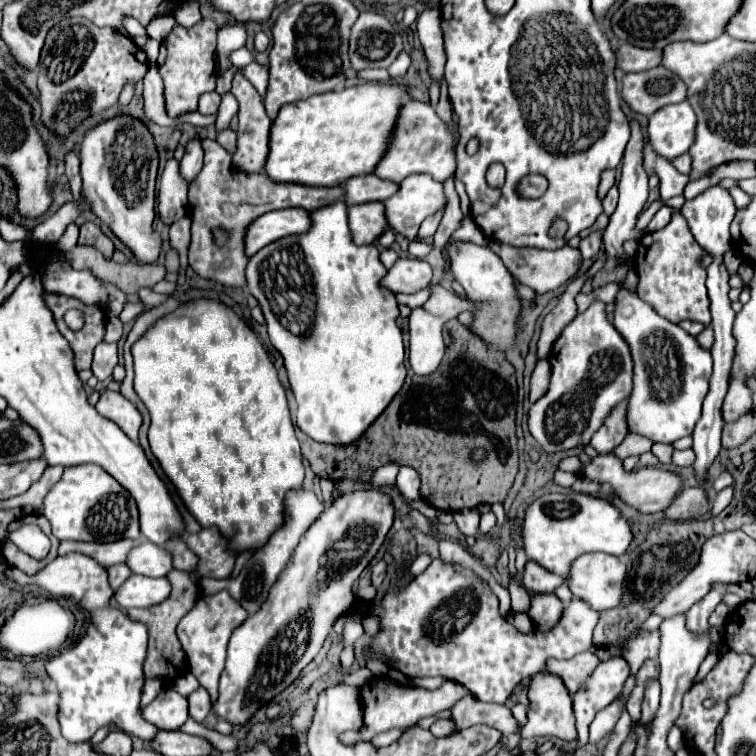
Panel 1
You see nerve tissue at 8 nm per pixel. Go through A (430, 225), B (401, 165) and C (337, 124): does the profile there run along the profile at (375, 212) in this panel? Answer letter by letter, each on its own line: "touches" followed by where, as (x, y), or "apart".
A: apart
B: apart
C: apart

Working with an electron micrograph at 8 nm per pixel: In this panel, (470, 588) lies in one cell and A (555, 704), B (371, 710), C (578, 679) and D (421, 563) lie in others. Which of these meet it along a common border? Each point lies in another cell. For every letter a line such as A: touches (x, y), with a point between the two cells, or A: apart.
A: touches (537, 672)
B: touches (461, 684)
C: touches (566, 658)
D: touches (425, 569)

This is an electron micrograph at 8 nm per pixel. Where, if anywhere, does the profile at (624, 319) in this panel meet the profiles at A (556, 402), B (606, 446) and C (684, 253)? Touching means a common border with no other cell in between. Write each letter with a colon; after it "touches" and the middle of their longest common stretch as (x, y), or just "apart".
A: touches (630, 353)
B: touches (626, 416)
C: touches (654, 310)

